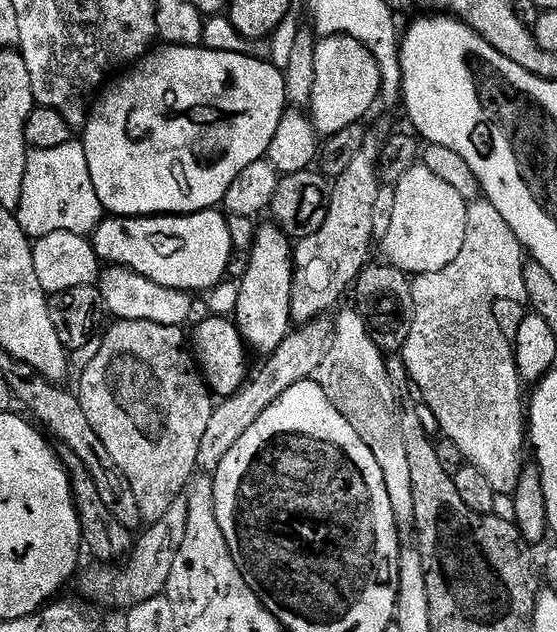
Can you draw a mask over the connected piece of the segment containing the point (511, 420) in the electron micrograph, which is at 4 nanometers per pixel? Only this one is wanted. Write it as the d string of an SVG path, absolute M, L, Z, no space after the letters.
M484 200L470 201L469 211L467 212L467 236L463 240L463 248L459 251L459 256L455 256L455 260L451 260L451 264L447 264L447 268L443 268L439 272L419 274L412 279L413 323L411 324L411 336L407 336L403 351L409 378L413 381L416 393L419 395L423 405L431 408L431 412L435 412L435 420L439 420L439 424L441 425L440 433L444 435L446 439L455 442L456 447L462 452L462 456L468 465L479 468L479 472L483 472L483 476L487 476L487 481L491 483L491 488L495 488L495 492L499 496L512 496L513 493L517 491L517 485L521 479L521 471L526 465L527 406L523 398L521 402L523 383L517 371L517 365L515 364L513 344L510 335L508 333L505 335L504 328L497 323L497 314L493 311L493 305L495 305L500 298L527 299L527 284L523 282L523 268L525 267L526 261L526 251L515 236L515 232L511 232L511 224L507 224L507 220L503 220L503 216L499 216L499 211L496 210L495 204Z

